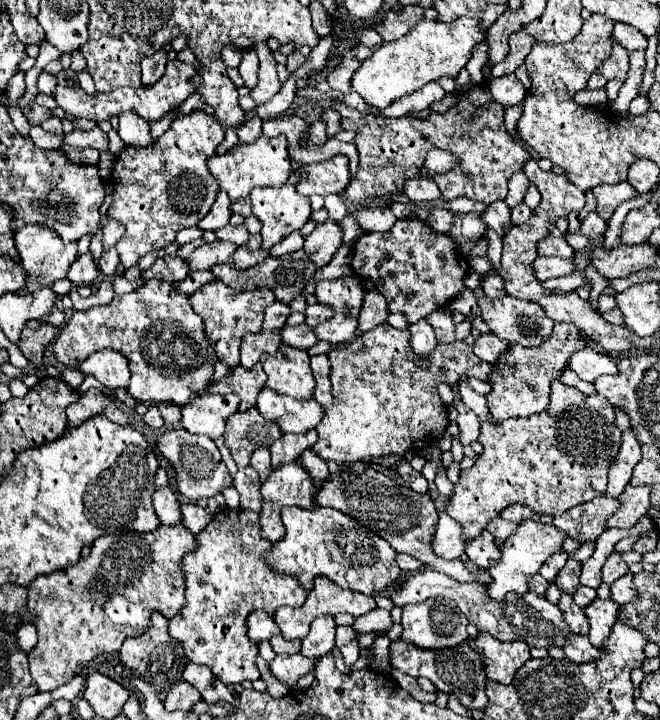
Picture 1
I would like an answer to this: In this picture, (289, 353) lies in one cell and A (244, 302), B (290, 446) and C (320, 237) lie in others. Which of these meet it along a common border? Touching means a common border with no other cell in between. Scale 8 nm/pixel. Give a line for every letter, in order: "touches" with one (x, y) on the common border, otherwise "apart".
A: apart
B: apart
C: apart

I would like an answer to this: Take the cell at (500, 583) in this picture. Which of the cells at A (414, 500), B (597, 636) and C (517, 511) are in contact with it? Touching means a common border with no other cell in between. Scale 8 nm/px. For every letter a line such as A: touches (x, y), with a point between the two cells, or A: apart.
A: touches (488, 575)
B: apart
C: touches (528, 518)

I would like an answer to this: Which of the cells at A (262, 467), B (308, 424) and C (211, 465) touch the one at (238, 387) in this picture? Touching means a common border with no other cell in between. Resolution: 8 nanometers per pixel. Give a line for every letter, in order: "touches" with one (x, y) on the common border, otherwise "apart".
A: apart
B: touches (257, 395)
C: apart

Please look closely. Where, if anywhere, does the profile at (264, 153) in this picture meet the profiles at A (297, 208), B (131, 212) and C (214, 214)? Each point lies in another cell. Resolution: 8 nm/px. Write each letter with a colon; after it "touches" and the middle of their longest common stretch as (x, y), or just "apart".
A: touches (274, 186)
B: touches (211, 173)
C: touches (227, 195)

